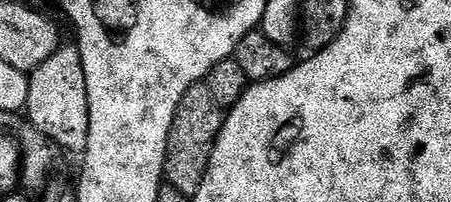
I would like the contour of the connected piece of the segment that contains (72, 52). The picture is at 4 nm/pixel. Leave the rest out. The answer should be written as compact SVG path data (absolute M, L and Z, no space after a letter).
M59 46L58 51L52 53L48 61L44 61L44 65L29 74L29 81L25 108L27 119L65 152L83 154L88 143L90 110L82 54L78 52L77 46Z

